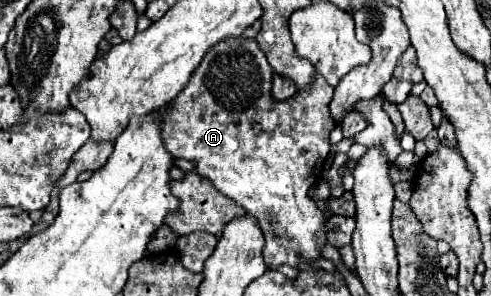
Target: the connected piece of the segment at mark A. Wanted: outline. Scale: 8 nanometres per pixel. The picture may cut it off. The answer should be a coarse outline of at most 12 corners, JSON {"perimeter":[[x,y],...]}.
{"perimeter":[[254,39],[220,41],[162,113],[174,157],[258,219],[268,269],[316,273],[308,191],[334,89],[270,97]]}

